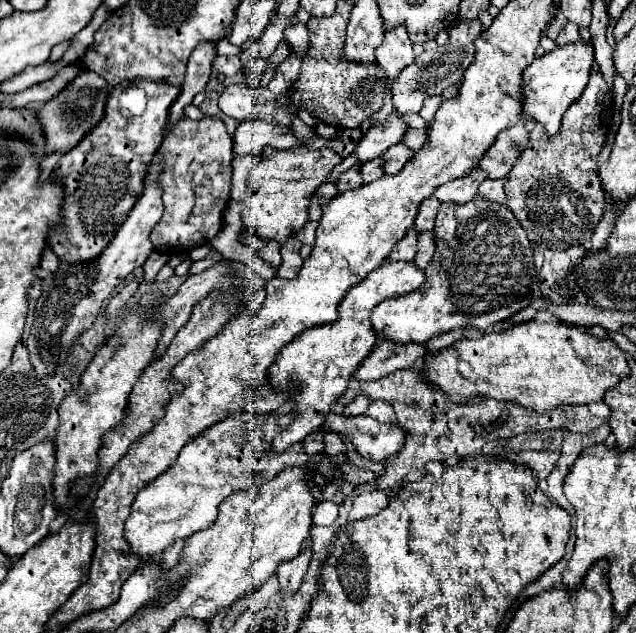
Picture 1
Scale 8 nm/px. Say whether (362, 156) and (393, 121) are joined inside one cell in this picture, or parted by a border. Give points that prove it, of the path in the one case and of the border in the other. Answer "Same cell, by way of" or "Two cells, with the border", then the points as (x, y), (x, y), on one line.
Same cell, by way of (378, 147)

